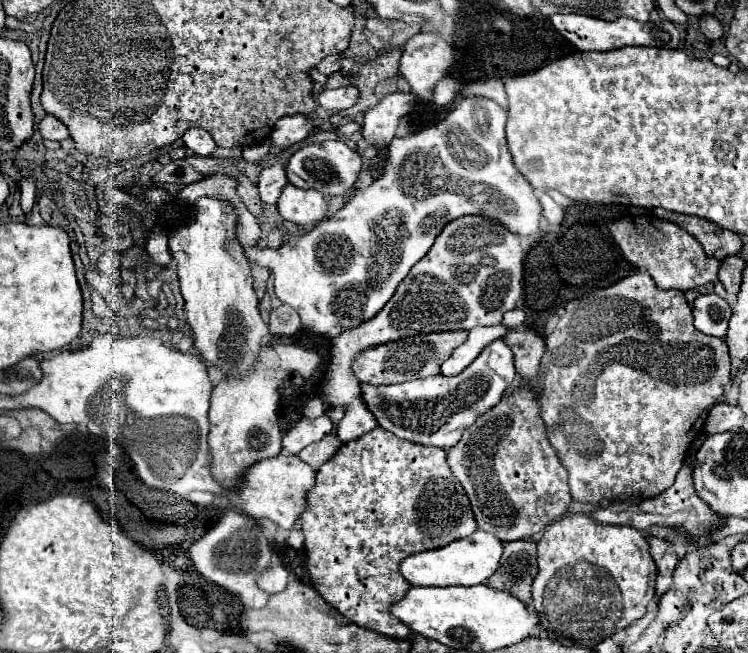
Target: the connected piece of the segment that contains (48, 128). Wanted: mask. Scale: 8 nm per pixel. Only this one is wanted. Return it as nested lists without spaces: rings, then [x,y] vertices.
[[[47,114],[47,116],[41,120],[39,132],[41,132],[41,136],[47,138],[47,140],[59,140],[59,142],[61,142],[61,140],[69,138],[67,126],[65,126],[61,120],[57,120],[55,116],[51,116],[51,114]]]

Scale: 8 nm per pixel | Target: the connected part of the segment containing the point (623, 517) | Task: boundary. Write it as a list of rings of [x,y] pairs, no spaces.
[[[703,436],[693,440],[689,452],[687,452],[687,458],[677,474],[677,480],[671,488],[667,488],[663,494],[659,494],[657,498],[651,498],[651,500],[643,500],[639,504],[629,504],[629,502],[611,502],[603,508],[597,508],[593,512],[589,512],[589,518],[593,518],[595,522],[601,522],[601,524],[613,524],[613,526],[631,526],[631,528],[637,528],[637,530],[645,530],[649,526],[685,526],[685,530],[689,530],[691,534],[695,536],[703,536],[707,534],[707,530],[719,522],[719,516],[695,494],[693,490],[693,466],[691,466],[691,456],[699,450],[699,446],[703,444]]]

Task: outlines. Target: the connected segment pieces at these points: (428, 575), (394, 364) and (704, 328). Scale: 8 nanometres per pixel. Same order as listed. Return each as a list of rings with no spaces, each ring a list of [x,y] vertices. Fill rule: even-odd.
[[[473,532],[463,540],[455,540],[443,548],[425,550],[419,554],[407,556],[399,570],[403,578],[411,586],[471,586],[471,584],[485,584],[487,578],[497,570],[499,558],[503,554],[503,542],[487,532]]]
[[[467,330],[457,332],[439,332],[439,334],[419,334],[387,344],[379,344],[375,348],[367,348],[357,354],[351,362],[351,370],[357,376],[361,384],[373,384],[373,386],[389,386],[407,382],[413,378],[429,378],[441,374],[441,364],[449,354],[467,340]]]
[[[717,294],[699,296],[693,302],[695,328],[709,336],[725,336],[727,322],[731,318],[731,306]]]

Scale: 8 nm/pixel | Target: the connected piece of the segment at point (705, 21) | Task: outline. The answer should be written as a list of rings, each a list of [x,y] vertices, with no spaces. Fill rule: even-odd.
[[[703,14],[703,18],[699,18],[699,30],[709,38],[709,40],[719,40],[723,36],[723,28],[717,22],[715,16],[711,14]]]

